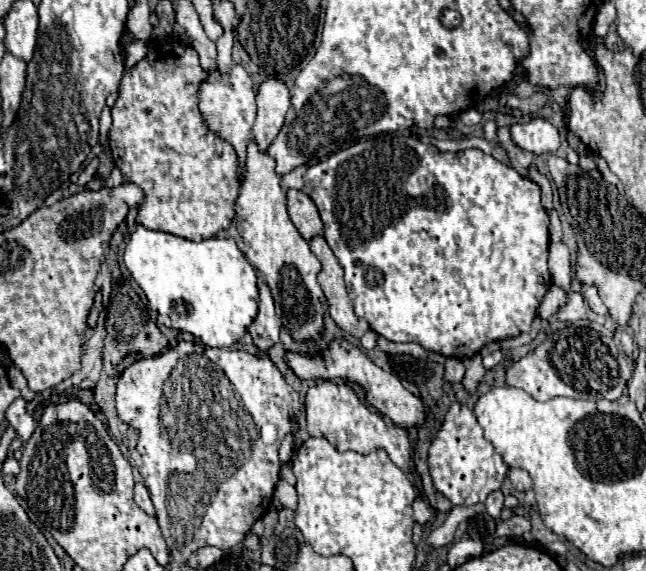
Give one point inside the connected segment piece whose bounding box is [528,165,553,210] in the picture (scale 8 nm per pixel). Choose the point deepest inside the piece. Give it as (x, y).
(546, 191)

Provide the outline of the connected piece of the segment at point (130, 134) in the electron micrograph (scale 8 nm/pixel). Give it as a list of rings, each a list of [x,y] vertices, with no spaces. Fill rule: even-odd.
[[[172,39],[172,41],[160,41],[160,43],[152,43],[150,45],[150,51],[146,55],[146,59],[142,59],[140,63],[136,63],[132,67],[130,73],[126,73],[120,81],[120,95],[116,99],[116,105],[112,107],[112,127],[110,127],[110,149],[112,149],[112,157],[114,157],[114,163],[116,167],[120,167],[122,175],[124,175],[124,181],[126,183],[136,183],[142,187],[144,191],[144,203],[140,205],[138,209],[137,223],[144,225],[146,229],[152,229],[152,231],[166,231],[166,233],[172,233],[172,235],[178,235],[178,237],[184,237],[184,239],[190,239],[190,241],[202,241],[202,239],[210,239],[210,237],[216,237],[218,231],[222,229],[228,229],[232,219],[234,219],[234,203],[236,203],[236,195],[238,195],[238,189],[240,189],[240,183],[238,183],[238,165],[236,165],[236,153],[232,149],[232,145],[228,145],[226,141],[222,141],[220,137],[216,137],[210,129],[204,127],[202,123],[202,117],[200,117],[200,111],[198,111],[198,85],[208,77],[208,73],[200,67],[198,63],[198,53],[194,49],[188,49],[186,45],[182,45],[180,41]]]

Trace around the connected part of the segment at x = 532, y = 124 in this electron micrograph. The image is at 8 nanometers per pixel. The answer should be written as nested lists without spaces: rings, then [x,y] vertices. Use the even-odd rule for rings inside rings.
[[[532,119],[528,123],[522,125],[512,125],[512,139],[516,141],[518,147],[532,151],[534,155],[542,155],[542,153],[556,153],[556,149],[560,147],[560,137],[556,127],[548,121],[548,119]]]

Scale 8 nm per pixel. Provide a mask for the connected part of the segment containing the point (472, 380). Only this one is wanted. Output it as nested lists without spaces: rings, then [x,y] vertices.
[[[474,355],[474,357],[464,359],[464,367],[466,367],[466,375],[464,375],[462,385],[464,385],[464,389],[466,389],[468,393],[476,393],[478,385],[482,383],[482,379],[484,379],[484,375],[486,375],[486,369],[482,367],[480,355]]]

